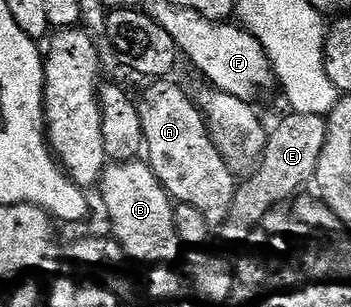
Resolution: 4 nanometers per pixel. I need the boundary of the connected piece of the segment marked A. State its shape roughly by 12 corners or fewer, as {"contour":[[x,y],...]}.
{"contour":[[173,81],[137,102],[149,167],[210,228],[239,178]]}

